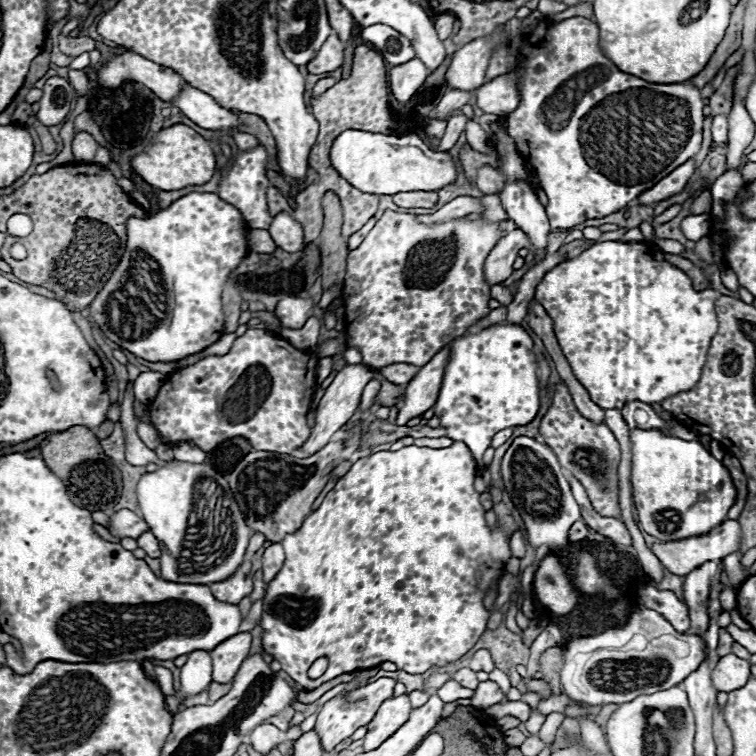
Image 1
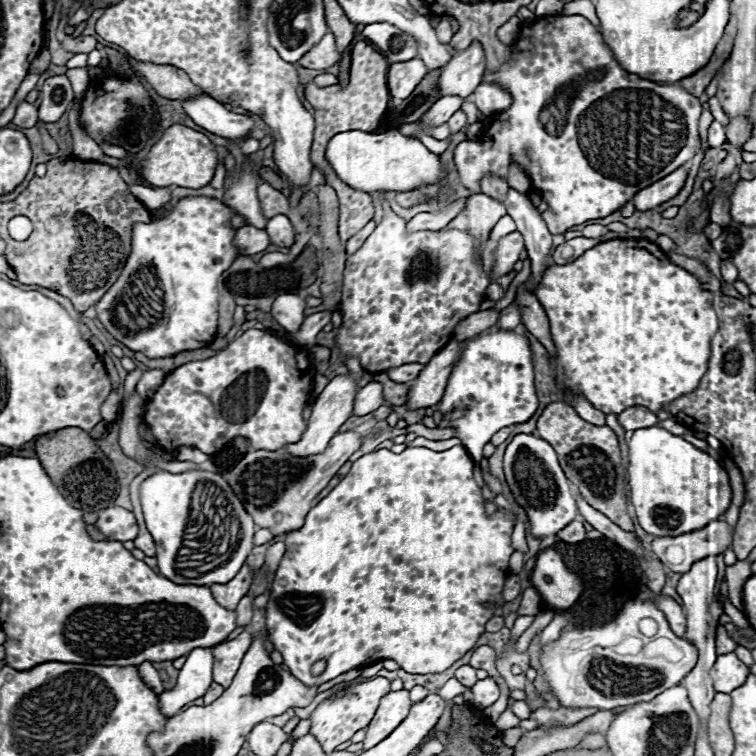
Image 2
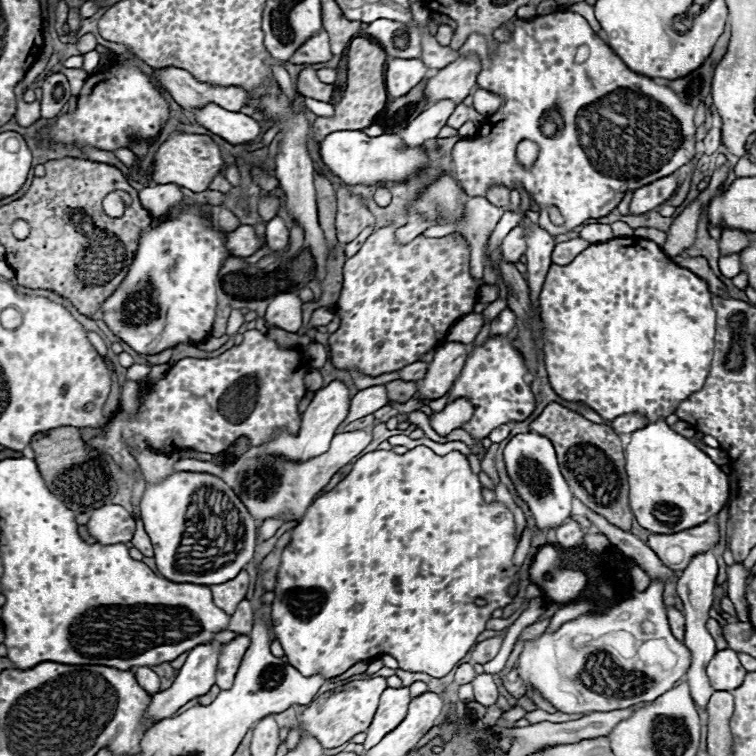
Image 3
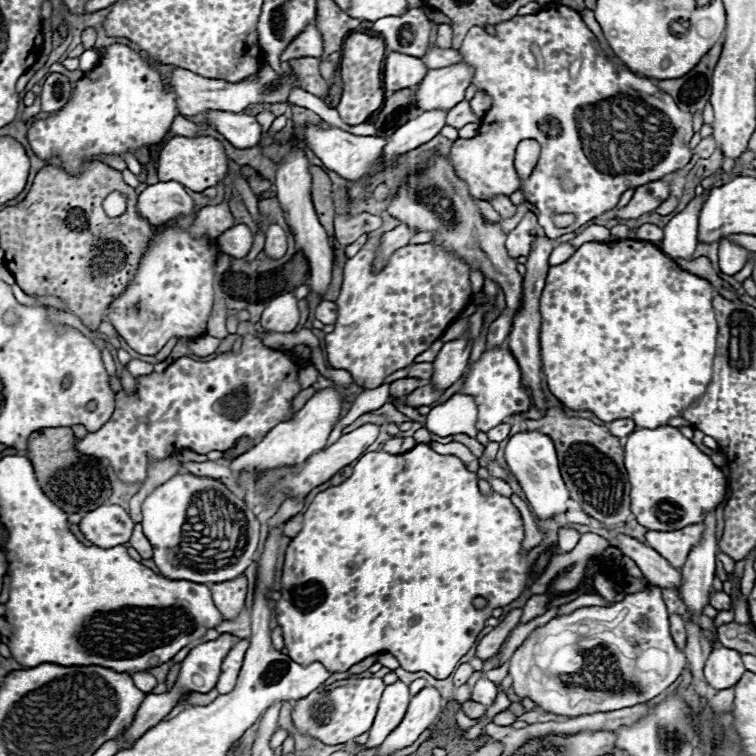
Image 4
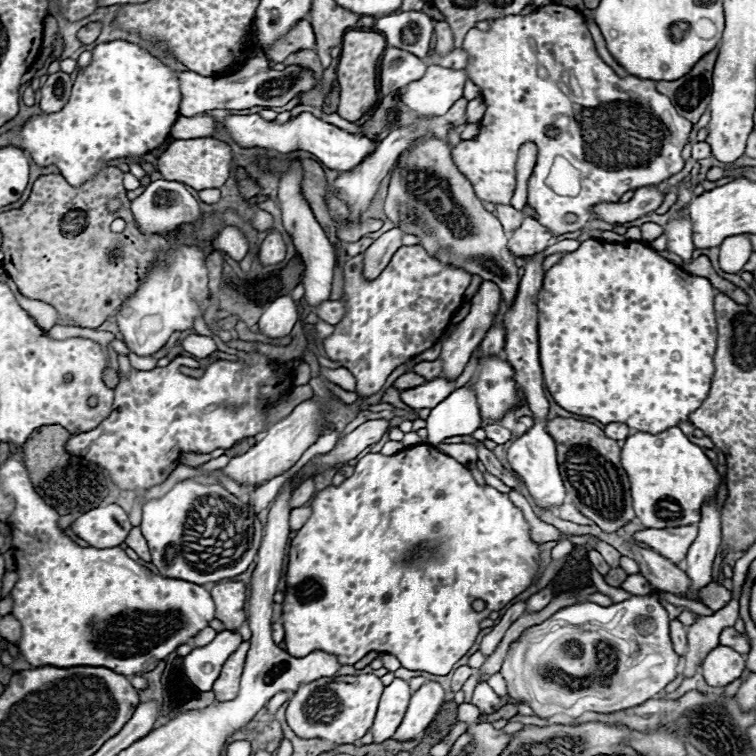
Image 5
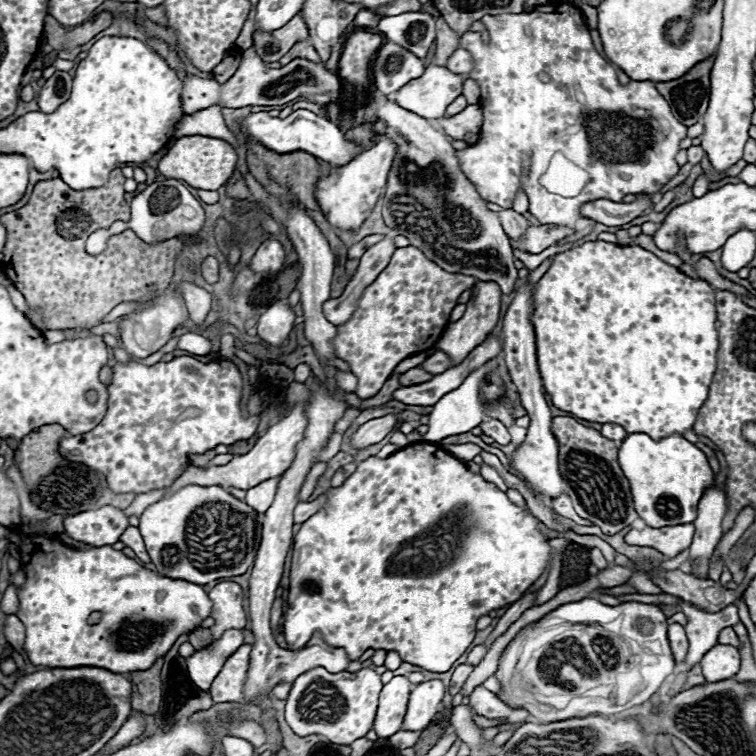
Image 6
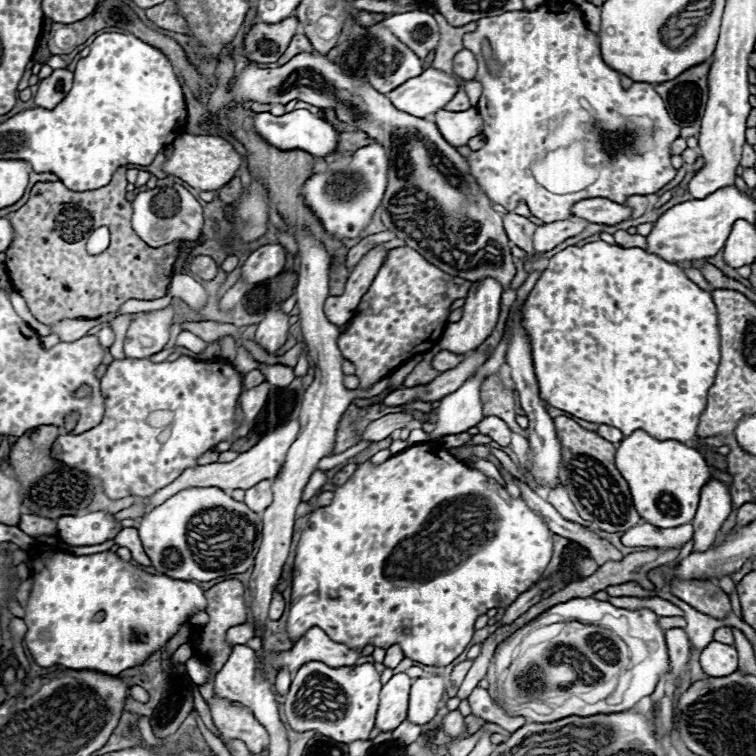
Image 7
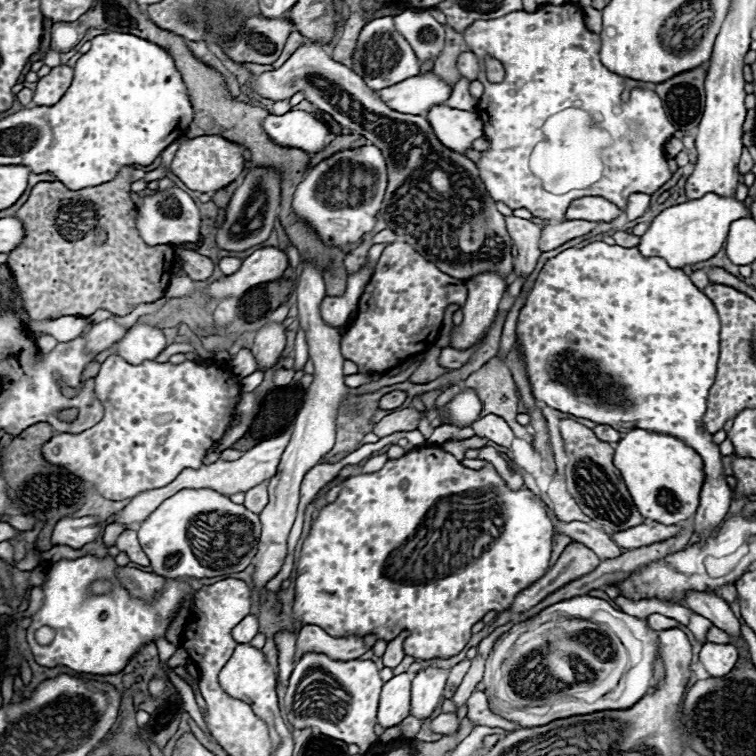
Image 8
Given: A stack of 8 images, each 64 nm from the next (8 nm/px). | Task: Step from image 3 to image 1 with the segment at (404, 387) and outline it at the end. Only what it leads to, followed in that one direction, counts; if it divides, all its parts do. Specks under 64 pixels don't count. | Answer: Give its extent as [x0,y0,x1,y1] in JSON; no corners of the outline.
[376,376,404,406]

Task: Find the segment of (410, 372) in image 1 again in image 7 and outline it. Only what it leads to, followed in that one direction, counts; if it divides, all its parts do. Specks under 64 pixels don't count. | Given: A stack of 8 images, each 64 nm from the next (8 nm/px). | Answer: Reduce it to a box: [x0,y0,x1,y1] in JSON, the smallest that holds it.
[432,350,464,372]

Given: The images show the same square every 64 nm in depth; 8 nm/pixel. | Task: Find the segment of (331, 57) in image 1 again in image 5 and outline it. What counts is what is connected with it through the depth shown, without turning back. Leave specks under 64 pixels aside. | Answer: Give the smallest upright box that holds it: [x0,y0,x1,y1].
[264,20,316,62]

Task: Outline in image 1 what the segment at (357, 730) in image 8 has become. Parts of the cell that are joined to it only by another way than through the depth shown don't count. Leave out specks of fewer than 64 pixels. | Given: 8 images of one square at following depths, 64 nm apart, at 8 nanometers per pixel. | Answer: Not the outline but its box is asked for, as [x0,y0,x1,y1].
[314,678,396,750]

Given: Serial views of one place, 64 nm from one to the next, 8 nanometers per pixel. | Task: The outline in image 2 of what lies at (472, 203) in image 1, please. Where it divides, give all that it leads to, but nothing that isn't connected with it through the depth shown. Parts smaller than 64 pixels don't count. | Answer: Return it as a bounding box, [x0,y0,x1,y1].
[408,198,466,232]

